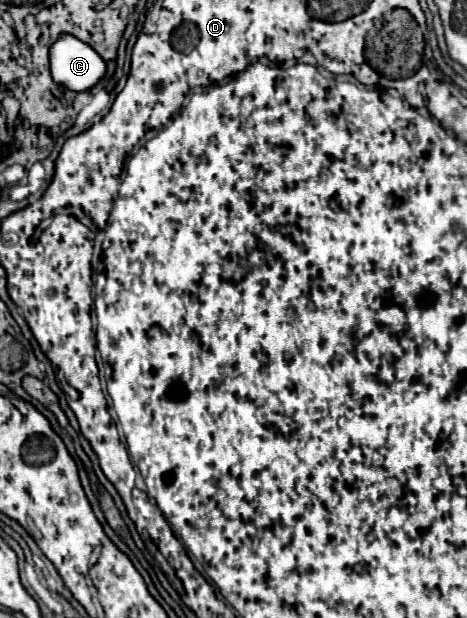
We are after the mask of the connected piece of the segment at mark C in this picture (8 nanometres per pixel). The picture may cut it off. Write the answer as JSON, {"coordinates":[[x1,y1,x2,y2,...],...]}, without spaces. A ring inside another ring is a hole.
{"coordinates":[[62,35,50,47,50,65,54,81,72,91,90,89,106,71,102,57,90,45,70,35]]}

